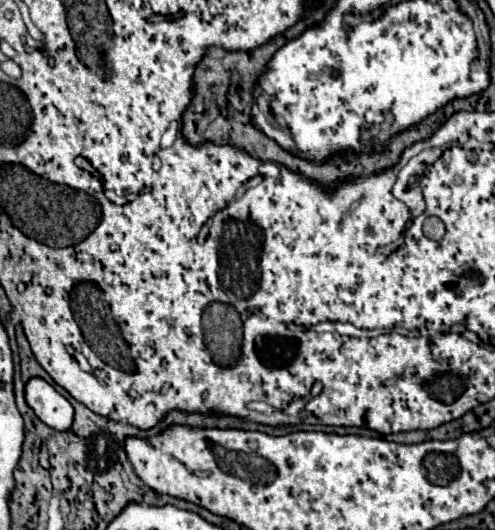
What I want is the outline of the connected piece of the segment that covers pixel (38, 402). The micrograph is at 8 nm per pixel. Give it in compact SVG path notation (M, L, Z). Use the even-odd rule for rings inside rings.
M32 378L26 384L26 402L36 412L36 416L52 430L64 432L72 426L72 404L60 392L56 392L56 388L50 386L46 380Z

